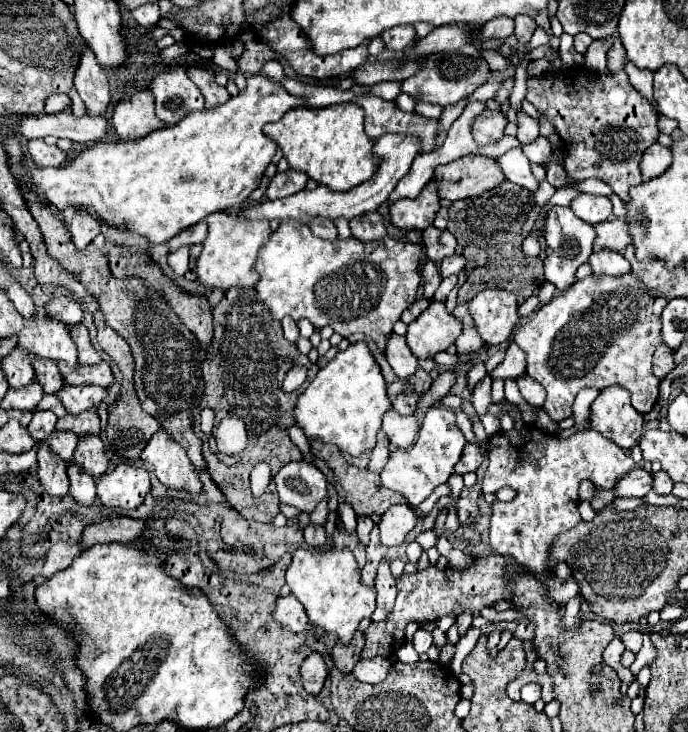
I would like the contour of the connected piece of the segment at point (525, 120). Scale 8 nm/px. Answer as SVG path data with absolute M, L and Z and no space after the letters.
M522 109L518 111L518 131L516 131L516 139L526 145L532 143L539 136L539 122L526 115Z

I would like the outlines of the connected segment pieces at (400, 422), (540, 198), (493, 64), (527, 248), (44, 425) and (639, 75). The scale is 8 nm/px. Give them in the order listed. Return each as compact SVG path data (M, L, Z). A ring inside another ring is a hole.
M390 409L390 411L384 415L382 429L384 429L384 433L388 435L390 443L394 443L394 445L400 447L400 449L406 449L406 447L412 445L416 433L420 431L420 423L414 419L414 415L402 417L402 415L398 415L394 409Z
M542 181L542 183L540 183L540 191L534 193L534 201L536 201L536 205L546 205L546 203L552 199L554 193L556 193L554 185L550 185L548 181Z
M481 49L480 54L487 61L492 71L502 71L513 66L510 60L505 59L496 51Z
M530 231L530 235L524 239L524 253L526 255L540 255L542 247L538 241L538 235L534 235L534 231Z
M34 411L34 417L32 417L30 425L28 425L28 431L30 431L32 439L34 441L46 439L54 431L56 419L58 417L52 411Z
M628 59L624 63L624 71L630 79L630 83L634 83L634 89L640 91L646 99L652 101L652 73L650 71L640 71L636 69Z

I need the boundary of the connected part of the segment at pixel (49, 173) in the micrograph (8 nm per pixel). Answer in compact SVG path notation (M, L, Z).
M254 75L248 77L244 91L218 107L192 111L176 125L152 131L138 141L96 143L92 149L82 151L70 165L34 169L30 183L58 211L64 211L70 205L78 209L94 209L96 215L106 219L110 225L128 227L130 231L144 235L150 243L166 243L186 227L208 217L212 211L242 207L248 195L260 185L264 169L270 165L278 147L262 133L262 127L302 105L304 101L300 97L290 95L274 79Z

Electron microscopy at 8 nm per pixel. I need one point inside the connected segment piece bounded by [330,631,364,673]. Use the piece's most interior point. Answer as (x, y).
(345, 656)

